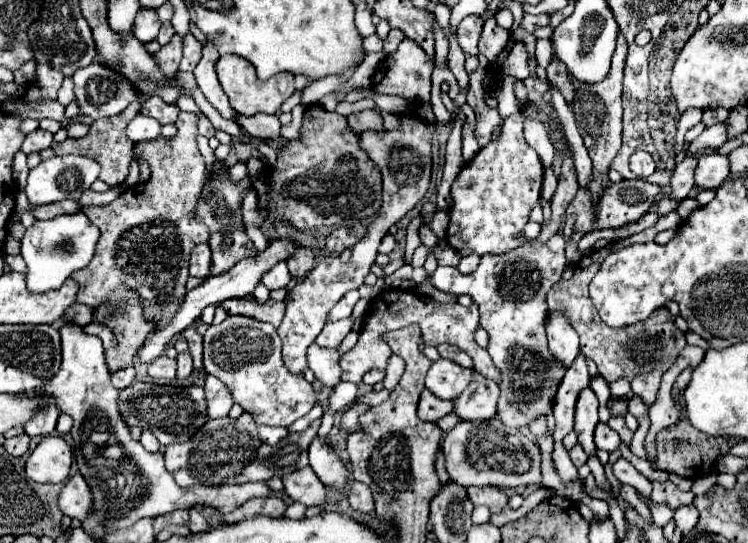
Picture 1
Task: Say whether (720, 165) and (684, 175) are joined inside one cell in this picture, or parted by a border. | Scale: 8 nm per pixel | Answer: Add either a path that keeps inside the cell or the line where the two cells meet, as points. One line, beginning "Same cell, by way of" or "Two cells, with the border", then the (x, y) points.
Two cells, with the border (697, 186), (697, 184), (695, 183), (695, 171), (698, 167), (698, 160), (702, 156), (717, 153)

